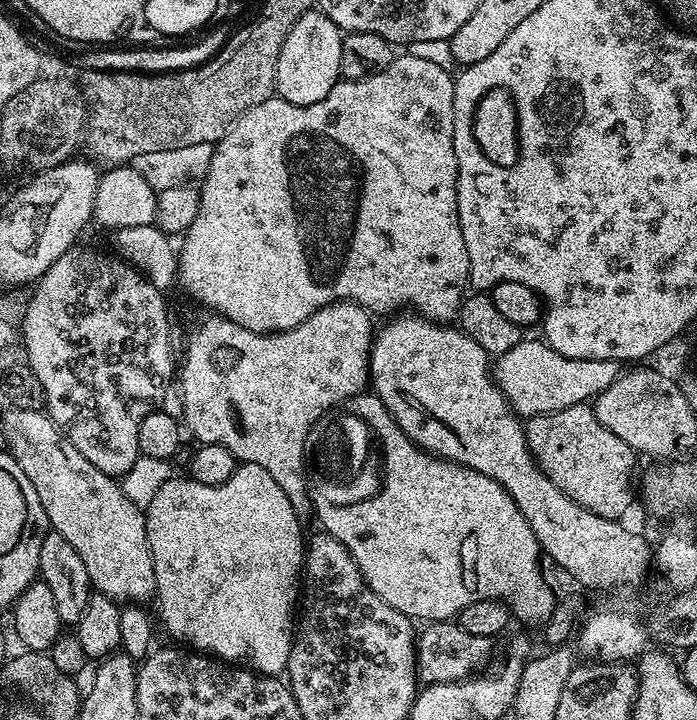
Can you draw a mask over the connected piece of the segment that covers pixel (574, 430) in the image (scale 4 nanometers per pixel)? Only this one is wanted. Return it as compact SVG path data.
M587 403L575 404L566 410L547 412L541 416L527 417L524 433L528 438L528 449L536 460L537 466L548 475L550 482L558 486L578 506L586 506L594 514L602 518L623 521L624 515L632 508L632 475L636 472L637 453L618 434L610 434L602 422L598 422L595 411Z

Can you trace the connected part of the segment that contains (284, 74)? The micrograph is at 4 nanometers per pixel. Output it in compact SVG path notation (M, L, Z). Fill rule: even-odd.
M313 10L302 14L302 18L290 26L286 42L282 42L282 54L278 54L275 95L294 106L310 106L314 102L322 102L322 98L326 98L326 94L330 94L330 90L334 90L342 78L340 67L343 41L340 28L330 22L325 12Z

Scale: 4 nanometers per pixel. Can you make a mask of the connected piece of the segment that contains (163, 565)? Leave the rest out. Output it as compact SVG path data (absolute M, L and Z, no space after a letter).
M237 463L234 474L225 484L206 486L202 482L189 478L187 475L174 474L166 482L162 482L158 494L143 509L146 538L150 546L150 554L154 562L154 582L156 583L155 603L160 603L160 620L164 628L173 636L173 641L187 646L201 654L211 654L221 661L233 666L243 666L261 676L279 677L288 671L288 659L292 654L294 641L294 613L298 608L298 581L302 576L305 559L306 535L300 529L301 517L296 515L294 506L290 506L290 498L286 498L286 490L270 478L262 466Z

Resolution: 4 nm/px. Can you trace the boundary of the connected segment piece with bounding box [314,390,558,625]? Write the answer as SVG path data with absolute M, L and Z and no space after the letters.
M371 390L360 392L356 396L351 396L346 402L347 415L357 416L362 422L368 424L369 429L374 433L375 439L380 439L380 456L384 459L384 472L380 488L372 497L368 497L360 502L354 502L352 505L336 505L325 498L320 498L314 504L315 519L320 519L319 526L325 533L332 535L349 551L357 564L358 570L364 576L365 582L370 590L378 594L384 602L389 603L394 609L401 611L402 614L411 617L413 621L420 622L448 622L453 618L459 617L460 611L466 606L470 606L479 600L498 600L508 605L511 615L520 620L529 620L530 623L539 625L547 621L557 606L558 596L548 589L548 584L544 581L544 576L540 573L540 558L542 560L542 549L540 542L534 530L530 528L530 522L522 514L505 488L498 482L494 482L492 476L482 474L473 468L467 468L464 464L456 464L452 460L437 458L433 453L424 451L411 436L408 435L405 428L398 426L398 422L390 413L387 406L378 398L376 393Z

